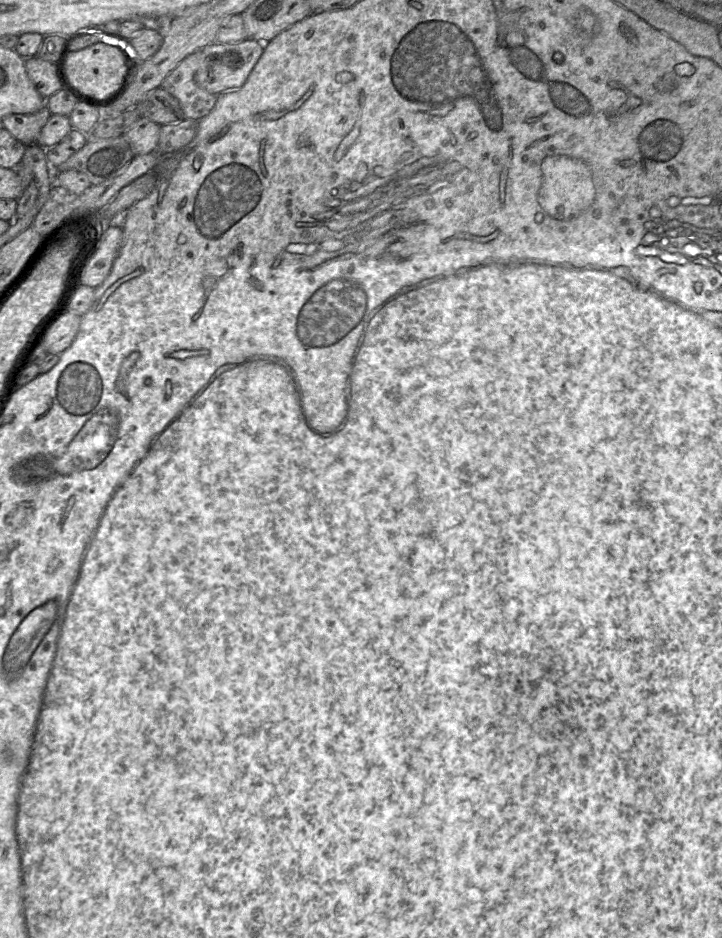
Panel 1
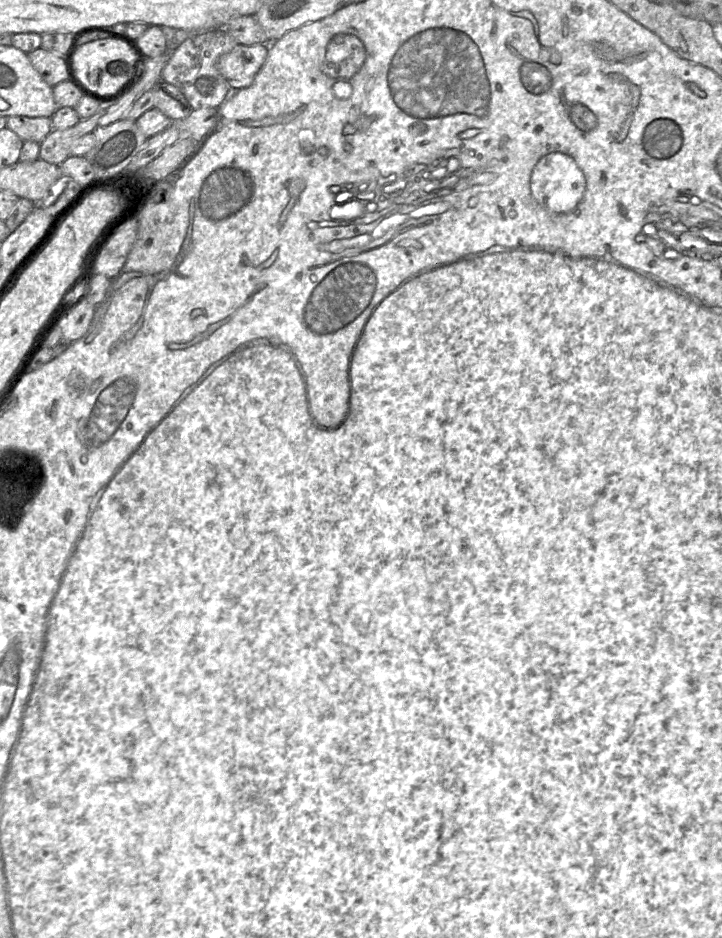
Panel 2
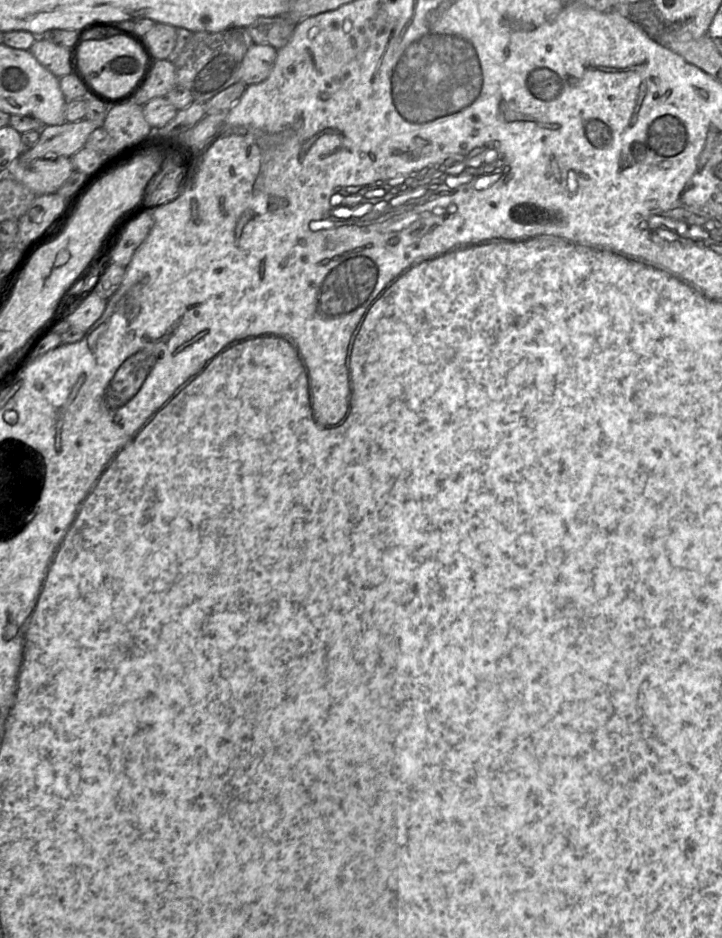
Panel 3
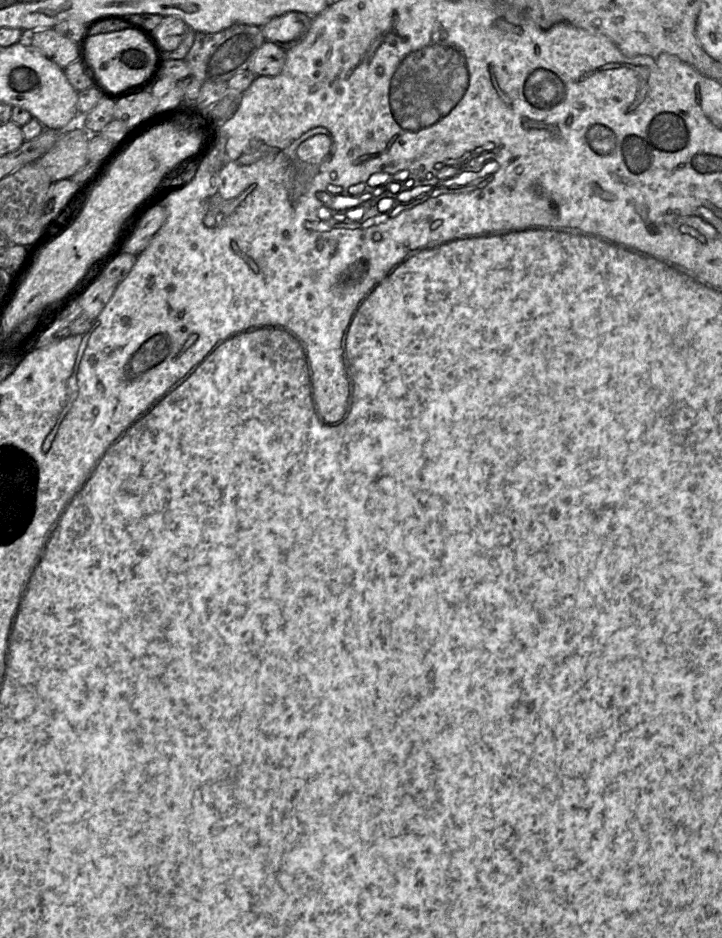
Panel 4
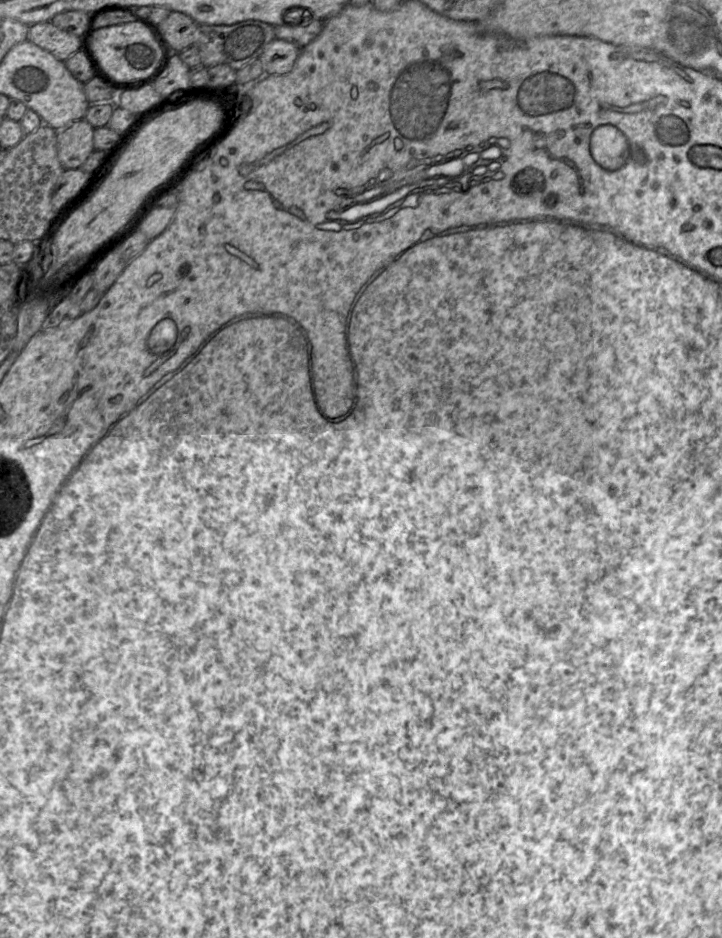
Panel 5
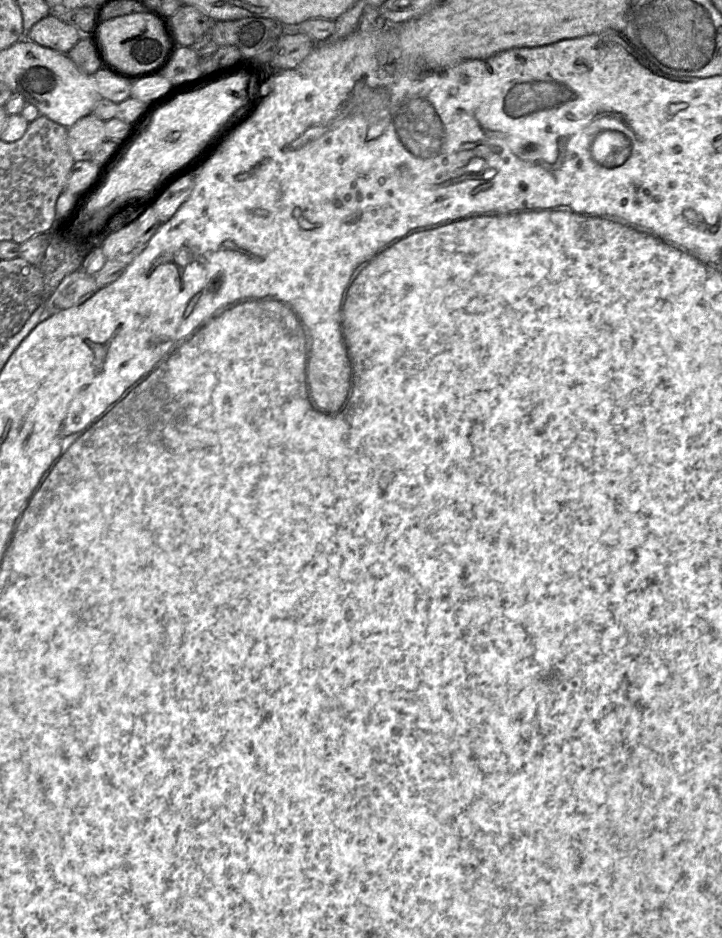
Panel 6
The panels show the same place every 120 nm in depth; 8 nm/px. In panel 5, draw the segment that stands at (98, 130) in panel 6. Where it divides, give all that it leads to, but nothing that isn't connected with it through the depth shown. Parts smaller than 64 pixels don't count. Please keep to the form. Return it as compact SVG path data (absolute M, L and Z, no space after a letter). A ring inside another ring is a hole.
M84 118L69 123L57 133L57 155L64 168L77 169L93 152L94 127Z

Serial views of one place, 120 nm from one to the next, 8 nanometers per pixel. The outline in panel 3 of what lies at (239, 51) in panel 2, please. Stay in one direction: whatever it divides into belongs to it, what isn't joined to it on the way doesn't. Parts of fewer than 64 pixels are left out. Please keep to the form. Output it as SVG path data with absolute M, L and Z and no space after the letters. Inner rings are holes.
M253 43L246 51L241 67L240 80L245 85L259 83L267 78L277 56L277 50L268 44Z

